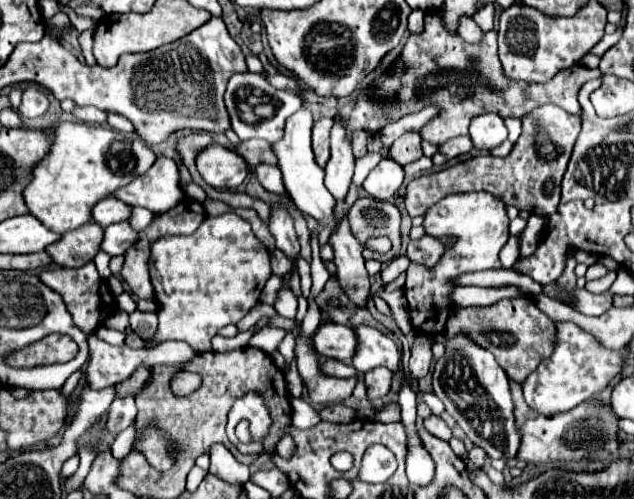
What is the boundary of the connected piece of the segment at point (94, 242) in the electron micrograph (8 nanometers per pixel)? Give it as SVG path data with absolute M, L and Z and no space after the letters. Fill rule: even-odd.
M91 220L89 224L83 224L73 232L61 234L61 240L47 248L47 254L53 258L57 266L79 268L95 258L95 254L99 252L101 238L103 228Z

